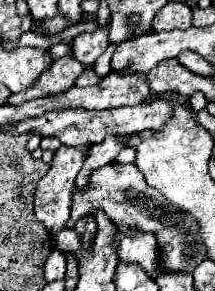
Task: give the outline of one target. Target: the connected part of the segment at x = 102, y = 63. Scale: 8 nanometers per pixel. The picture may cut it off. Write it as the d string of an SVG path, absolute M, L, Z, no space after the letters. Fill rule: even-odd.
M110 43L105 52L95 61L94 72L98 76L105 77L111 72L110 61L117 46L117 44Z

